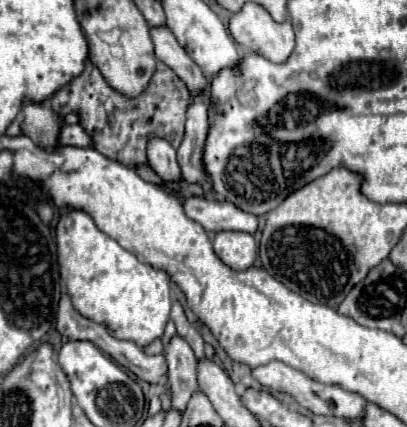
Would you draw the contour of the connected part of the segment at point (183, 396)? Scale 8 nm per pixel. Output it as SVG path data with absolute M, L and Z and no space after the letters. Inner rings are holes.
M175 336L167 350L165 360L169 366L169 390L173 398L175 410L185 410L187 402L191 400L193 392L199 392L199 380L197 380L197 358L193 356L191 346Z

